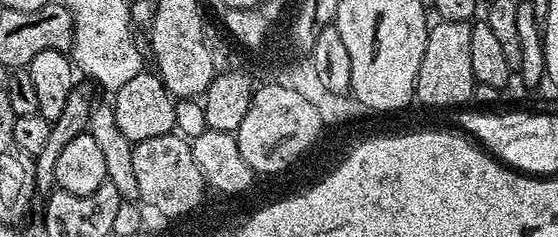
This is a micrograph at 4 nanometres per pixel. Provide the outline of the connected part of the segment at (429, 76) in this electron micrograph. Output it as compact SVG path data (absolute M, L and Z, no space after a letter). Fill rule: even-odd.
M440 20L428 30L426 50L422 54L422 66L418 66L415 99L421 100L428 108L452 108L464 106L472 100L472 92L477 86L474 65L470 63L469 22ZM455 104L460 104L456 105Z

